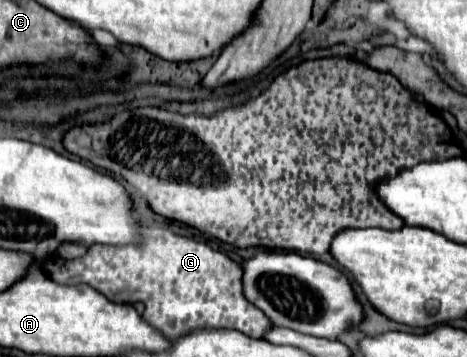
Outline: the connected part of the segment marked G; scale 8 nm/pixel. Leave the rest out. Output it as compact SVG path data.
M140 228L142 244L140 246L100 246L94 244L82 258L66 260L62 268L50 268L50 262L44 264L46 274L58 284L88 284L102 292L108 300L116 304L132 304L144 302L148 324L162 330L166 338L180 338L180 334L188 334L188 330L198 328L216 328L216 330L240 330L250 338L264 338L264 330L274 326L268 316L252 306L242 296L242 268L232 262L226 254L212 250L210 246L196 242L192 238L184 238L172 234L164 228Z

